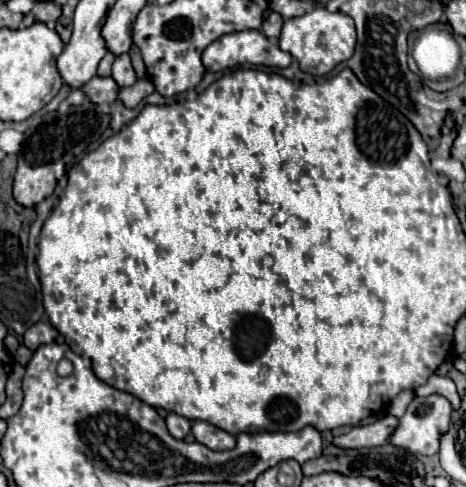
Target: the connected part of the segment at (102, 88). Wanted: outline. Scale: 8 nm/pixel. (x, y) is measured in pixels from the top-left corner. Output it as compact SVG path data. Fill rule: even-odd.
M95 76L95 78L91 78L91 82L87 82L85 86L81 86L81 92L93 104L107 104L107 102L115 102L117 100L119 86L115 84L113 78Z

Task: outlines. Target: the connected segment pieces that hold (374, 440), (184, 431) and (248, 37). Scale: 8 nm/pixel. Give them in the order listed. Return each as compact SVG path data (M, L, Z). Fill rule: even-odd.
M385 416L373 424L367 426L357 426L351 432L337 436L333 440L335 446L339 448L373 448L373 446L383 446L391 440L391 434L397 430L399 420L395 416Z
M169 414L167 416L167 428L171 432L173 438L185 438L189 432L191 432L191 422L183 416L177 416L177 414Z
M245 30L215 40L205 48L201 60L209 72L221 72L243 64L287 68L291 64L291 54L271 44L259 30Z

